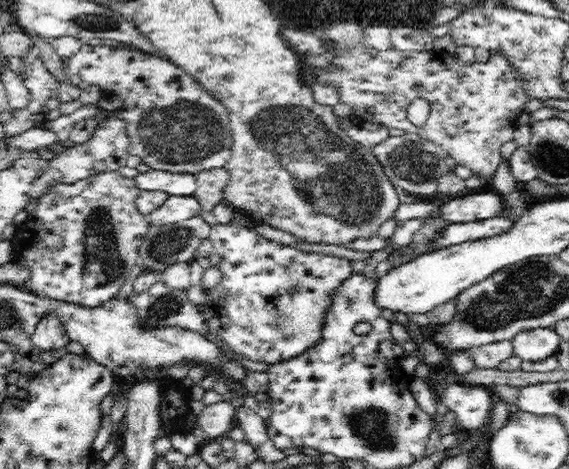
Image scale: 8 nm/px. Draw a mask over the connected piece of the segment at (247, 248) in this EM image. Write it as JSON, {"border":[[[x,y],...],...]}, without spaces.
{"border":[[[232,224],[213,225],[209,240],[213,252],[222,258],[218,264],[222,277],[219,284],[206,290],[203,304],[199,305],[207,332],[244,359],[266,362],[268,365],[295,358],[321,340],[321,324],[333,302],[331,294],[354,273],[349,261],[336,256],[299,251],[291,245],[265,239],[257,231]]]}

